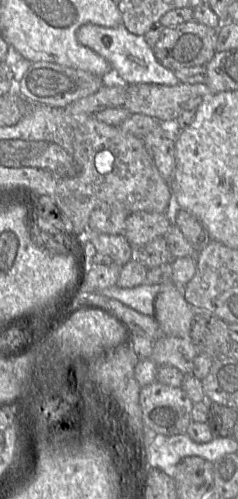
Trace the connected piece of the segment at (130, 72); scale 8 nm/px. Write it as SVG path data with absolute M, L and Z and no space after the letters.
M123 23L115 27L103 27L94 24L84 24L76 32L78 42L103 58L113 69L113 80L126 85L157 84L175 86L180 83L174 71L164 67L155 57L153 48L146 43L144 36L130 33Z

